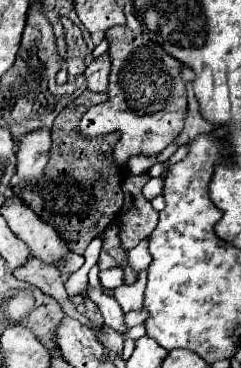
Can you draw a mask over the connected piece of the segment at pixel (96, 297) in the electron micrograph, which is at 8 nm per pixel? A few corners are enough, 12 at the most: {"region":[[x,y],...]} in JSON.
{"region":[[88,285],[88,297],[102,311],[104,323],[126,331],[122,309],[100,287]]}

